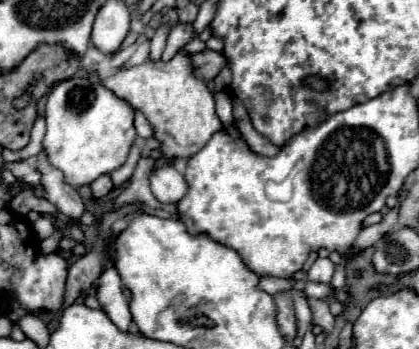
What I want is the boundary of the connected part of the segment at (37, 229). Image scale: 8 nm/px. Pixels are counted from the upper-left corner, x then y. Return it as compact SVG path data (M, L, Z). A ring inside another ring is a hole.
M39 216L37 220L35 220L35 224L33 224L33 232L37 234L37 238L47 238L47 236L51 236L53 232L57 230L57 226L49 220L49 218L45 218L45 216Z

